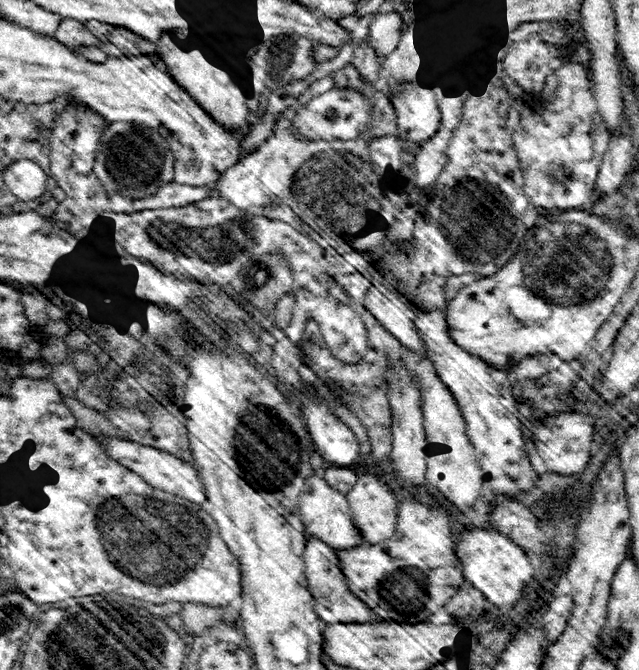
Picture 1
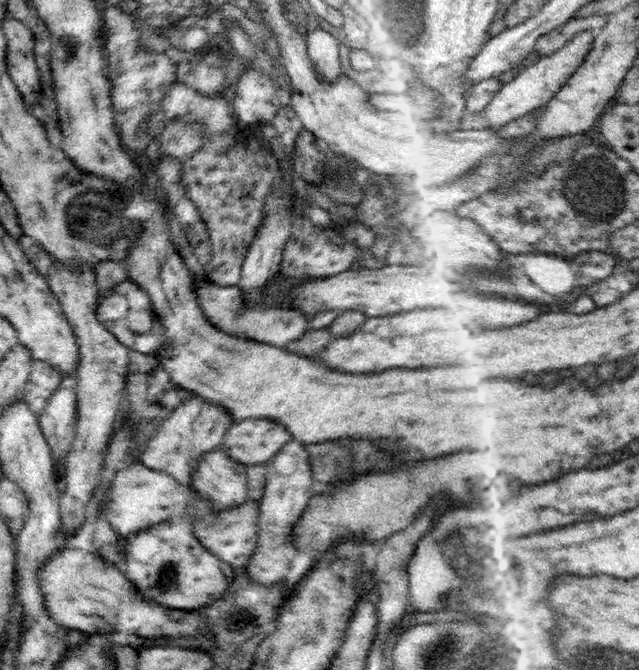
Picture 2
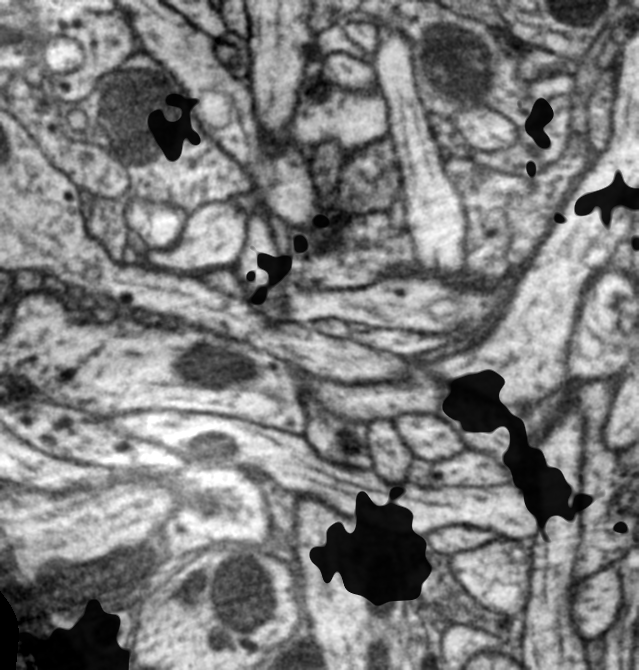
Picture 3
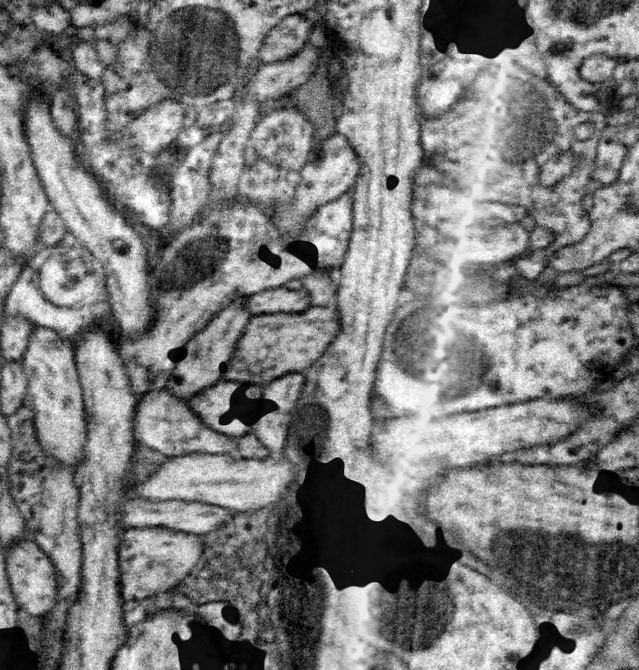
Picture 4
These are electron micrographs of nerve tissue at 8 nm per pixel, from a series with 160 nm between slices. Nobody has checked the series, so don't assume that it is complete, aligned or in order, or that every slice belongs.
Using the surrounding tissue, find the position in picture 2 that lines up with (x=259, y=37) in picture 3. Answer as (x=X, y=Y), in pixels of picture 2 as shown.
(x=468, y=108)

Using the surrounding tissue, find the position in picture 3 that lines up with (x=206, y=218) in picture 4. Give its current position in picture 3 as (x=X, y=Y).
(x=455, y=251)

